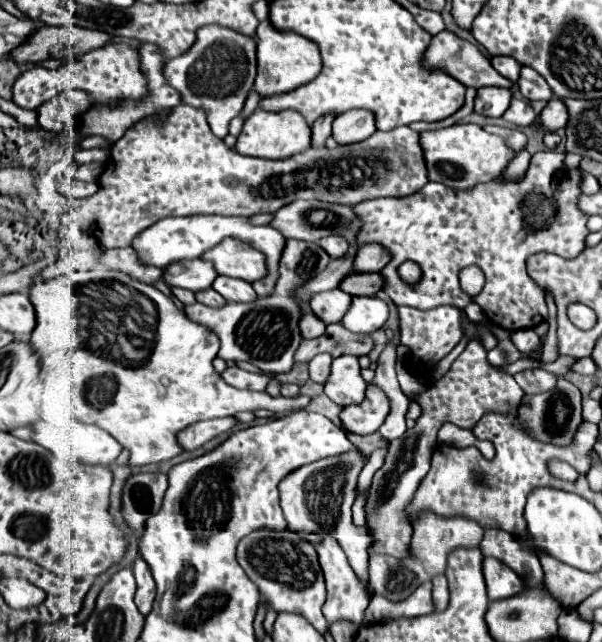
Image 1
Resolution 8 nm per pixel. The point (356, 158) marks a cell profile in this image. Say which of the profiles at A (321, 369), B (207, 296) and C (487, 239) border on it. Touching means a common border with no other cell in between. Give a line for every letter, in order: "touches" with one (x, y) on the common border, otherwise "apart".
A: apart
B: apart
C: touches (391, 196)

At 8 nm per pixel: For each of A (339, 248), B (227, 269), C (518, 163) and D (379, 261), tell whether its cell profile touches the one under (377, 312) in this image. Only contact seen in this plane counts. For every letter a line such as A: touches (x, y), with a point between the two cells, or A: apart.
A: apart
B: apart
C: apart
D: apart

